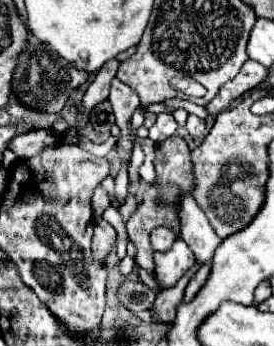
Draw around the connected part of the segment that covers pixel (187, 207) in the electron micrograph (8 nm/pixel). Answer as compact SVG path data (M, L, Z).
M184 195L184 201L180 201L180 237L186 241L186 245L196 255L198 263L212 263L216 245L220 245L220 237L214 233L212 225L204 217L202 209L196 205L192 195Z

